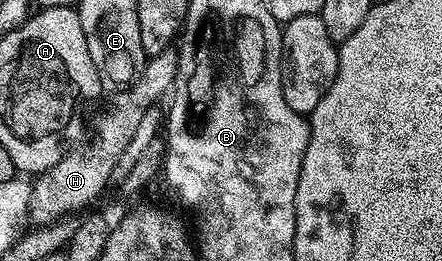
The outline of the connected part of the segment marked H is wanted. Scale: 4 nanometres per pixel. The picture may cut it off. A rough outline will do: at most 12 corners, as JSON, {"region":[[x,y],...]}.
{"region":[[150,57],[31,188],[54,224],[111,184],[141,118],[172,91],[179,57]]}

